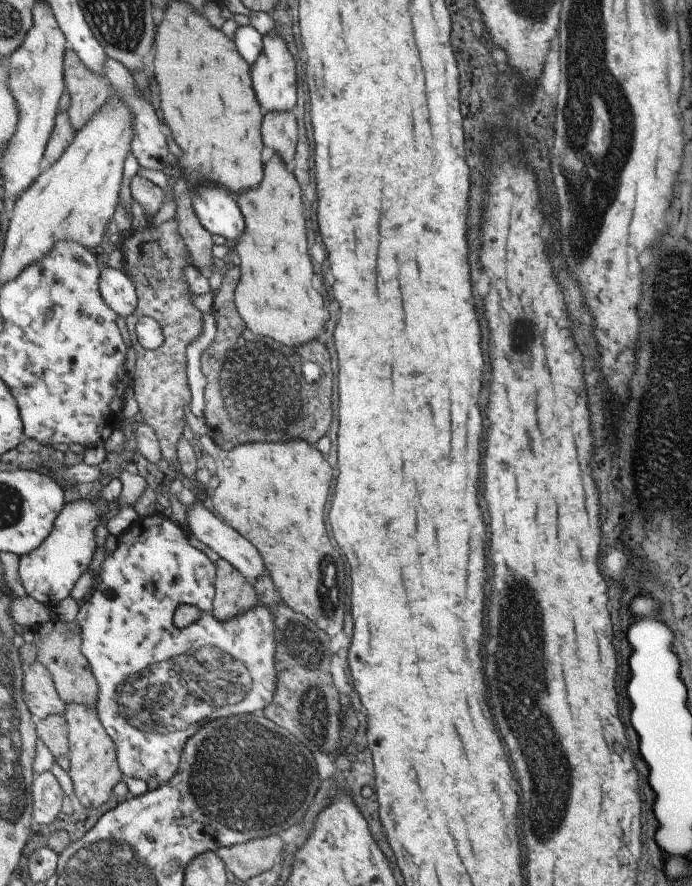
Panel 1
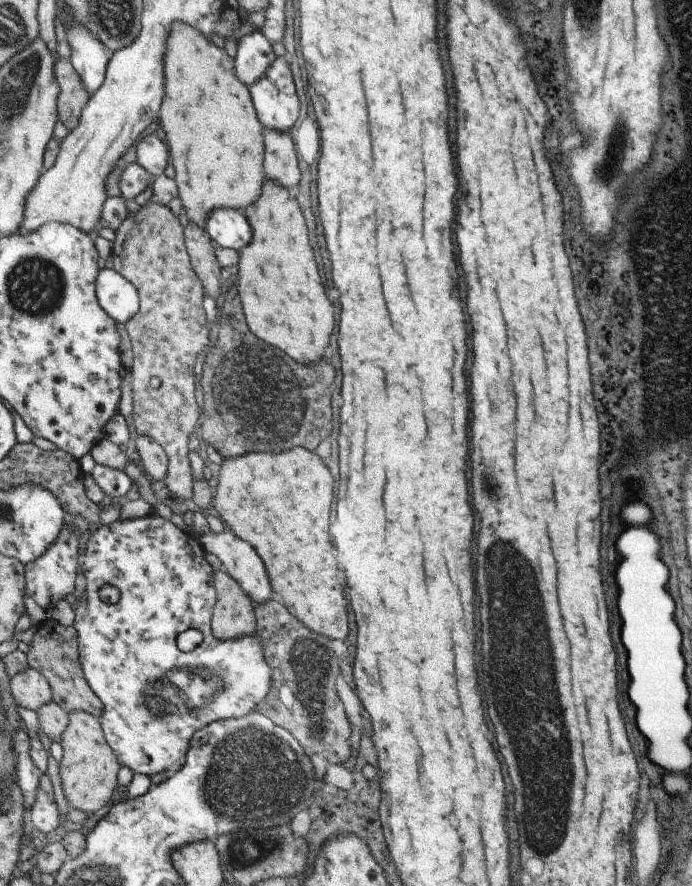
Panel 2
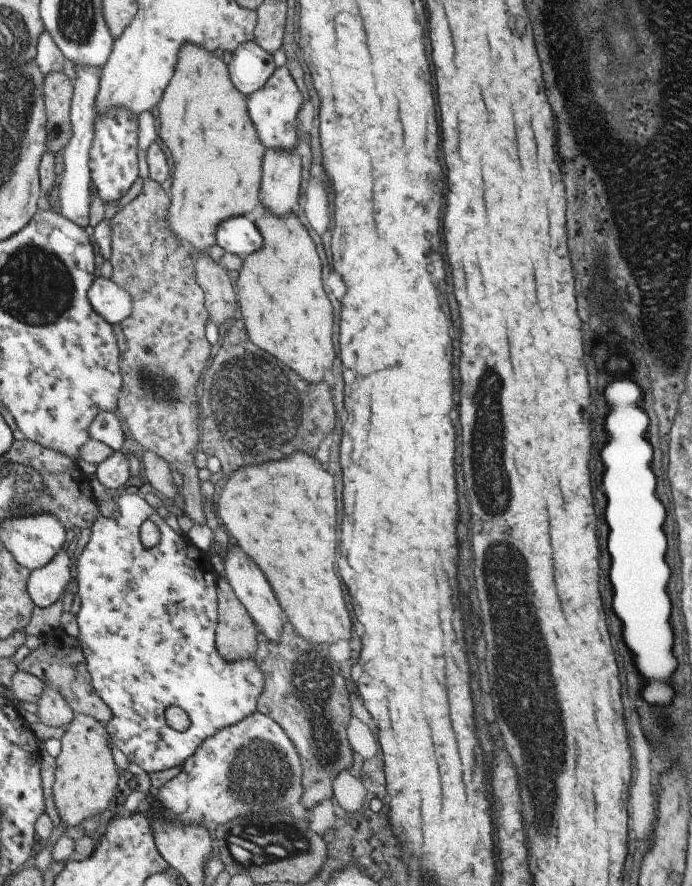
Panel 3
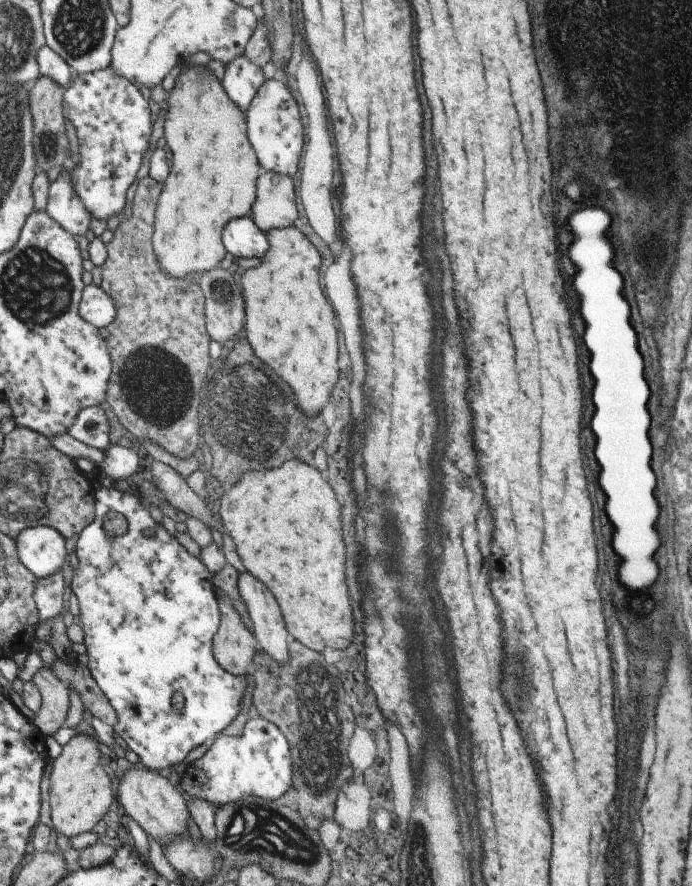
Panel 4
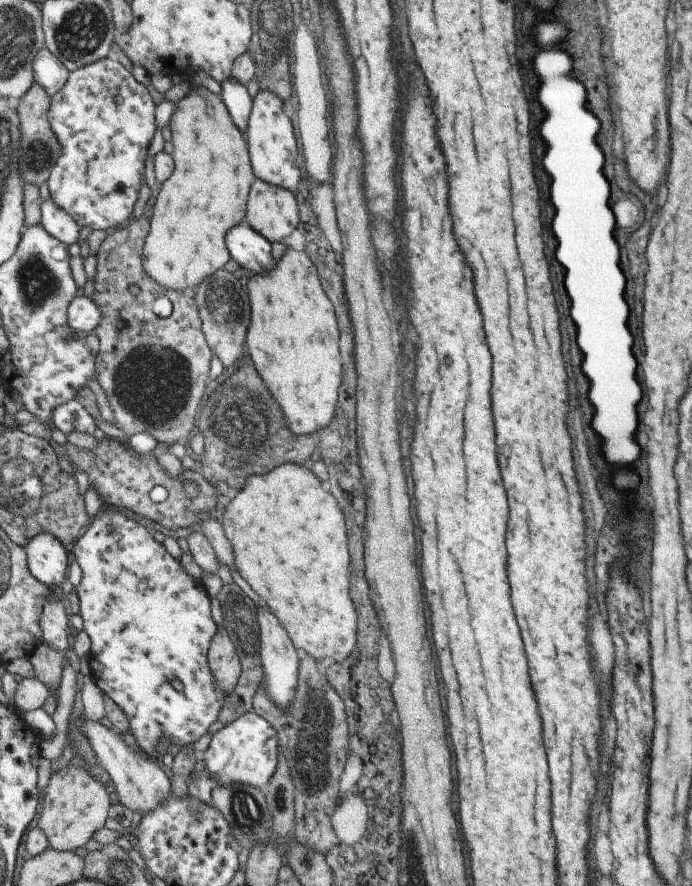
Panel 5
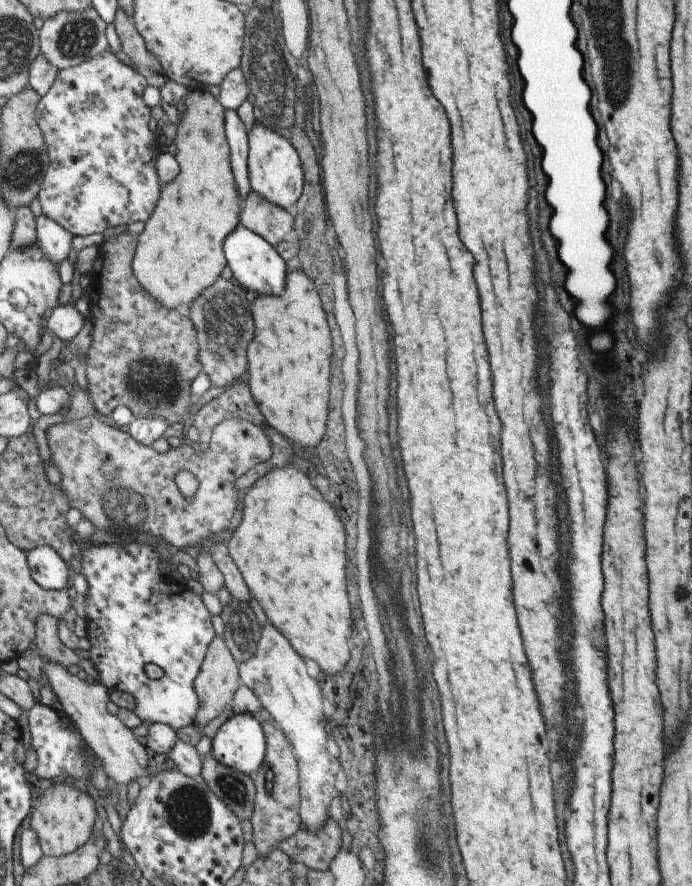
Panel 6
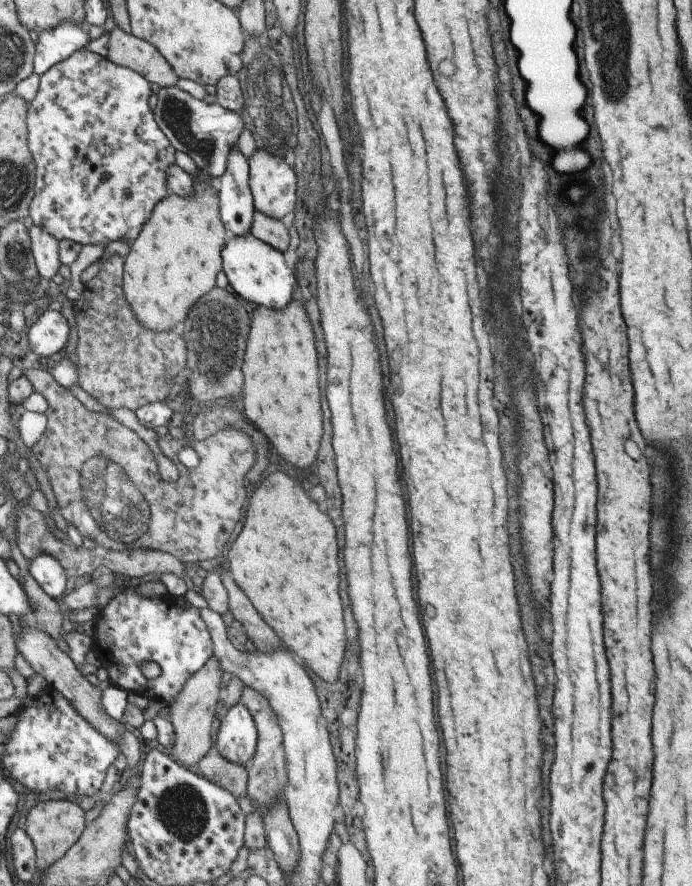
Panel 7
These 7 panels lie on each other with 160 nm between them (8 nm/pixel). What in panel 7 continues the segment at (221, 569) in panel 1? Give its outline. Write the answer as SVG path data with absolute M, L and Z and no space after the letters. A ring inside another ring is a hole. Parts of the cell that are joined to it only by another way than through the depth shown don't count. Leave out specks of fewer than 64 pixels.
M213 656L202 670L193 674L185 682L180 696L169 706L169 716L175 730L175 742L167 748L169 756L177 760L181 766L199 766L201 760L212 750L215 745L213 724L217 714L217 706L221 700L221 662Z

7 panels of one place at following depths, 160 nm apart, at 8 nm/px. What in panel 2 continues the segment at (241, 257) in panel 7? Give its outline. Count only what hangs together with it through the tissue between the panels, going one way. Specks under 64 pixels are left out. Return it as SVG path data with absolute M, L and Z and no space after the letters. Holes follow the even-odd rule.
M217 209L210 214L206 229L219 245L228 249L241 248L251 240L248 219L237 209Z

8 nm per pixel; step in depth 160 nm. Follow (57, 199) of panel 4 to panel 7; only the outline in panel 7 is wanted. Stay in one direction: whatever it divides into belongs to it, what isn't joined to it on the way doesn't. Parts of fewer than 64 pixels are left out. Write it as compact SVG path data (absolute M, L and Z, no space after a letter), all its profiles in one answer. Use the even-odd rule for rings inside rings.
M33 225L30 229L30 236L40 277L50 281L61 270L60 240L39 225Z

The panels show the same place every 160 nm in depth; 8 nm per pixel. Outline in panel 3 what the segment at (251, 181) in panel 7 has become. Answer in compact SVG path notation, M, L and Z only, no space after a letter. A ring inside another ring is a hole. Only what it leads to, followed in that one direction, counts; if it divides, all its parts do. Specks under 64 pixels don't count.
M285 66L277 67L263 83L263 86L248 96L248 114L251 116L252 123L256 127L256 133L266 149L289 149L294 151L293 148L298 137L296 114L301 102L303 102L303 98Z

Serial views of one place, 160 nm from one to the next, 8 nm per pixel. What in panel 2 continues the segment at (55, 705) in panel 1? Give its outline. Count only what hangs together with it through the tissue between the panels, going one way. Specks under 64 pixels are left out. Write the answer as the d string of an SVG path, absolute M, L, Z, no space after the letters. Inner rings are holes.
M33 667L12 678L12 695L20 706L34 711L38 711L54 700L49 679Z

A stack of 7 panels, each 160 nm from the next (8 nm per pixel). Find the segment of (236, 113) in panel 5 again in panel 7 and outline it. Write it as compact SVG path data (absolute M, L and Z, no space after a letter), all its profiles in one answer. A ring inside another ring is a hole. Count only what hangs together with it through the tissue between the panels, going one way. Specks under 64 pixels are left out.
M235 147L231 154L227 154L225 172L218 180L221 223L230 236L251 234L252 218L256 210L248 178L248 162Z

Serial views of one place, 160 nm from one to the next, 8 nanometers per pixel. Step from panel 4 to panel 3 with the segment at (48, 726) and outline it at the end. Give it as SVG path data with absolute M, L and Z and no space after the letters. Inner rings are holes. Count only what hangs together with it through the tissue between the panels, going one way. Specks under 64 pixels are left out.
M47 684L37 706L35 718L48 726L69 726L77 713L58 690Z

